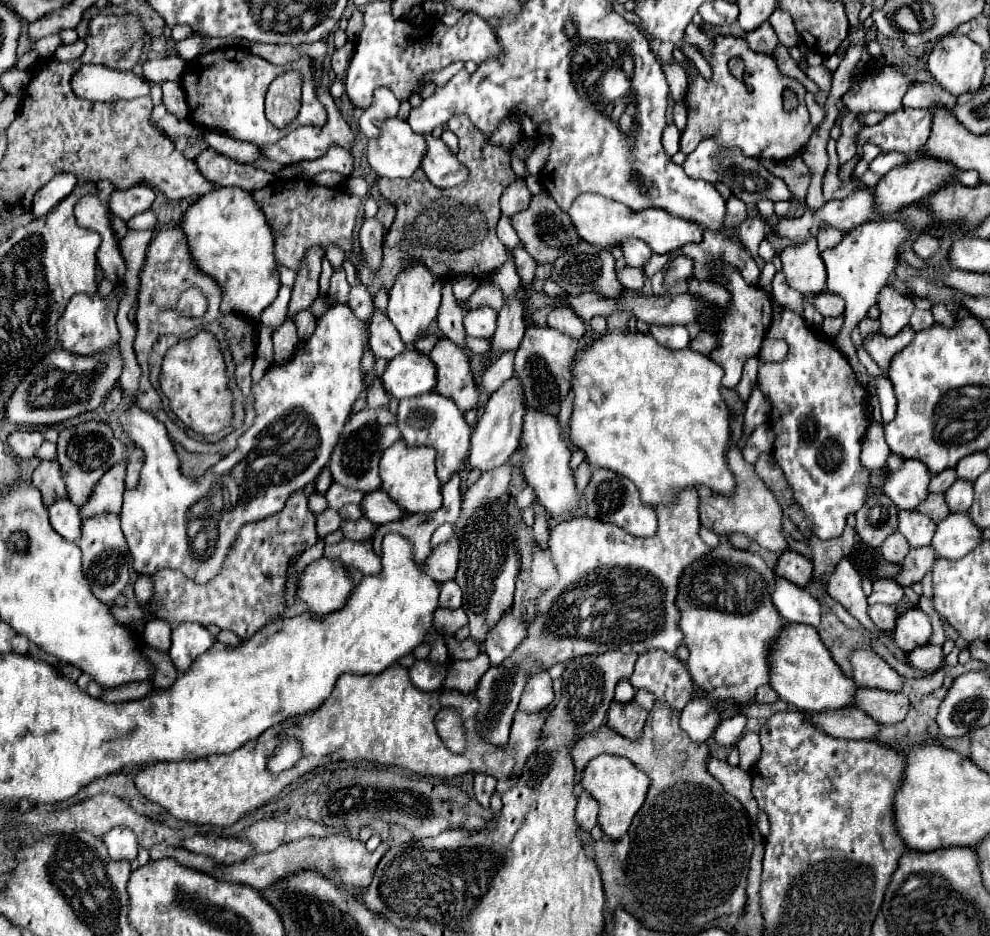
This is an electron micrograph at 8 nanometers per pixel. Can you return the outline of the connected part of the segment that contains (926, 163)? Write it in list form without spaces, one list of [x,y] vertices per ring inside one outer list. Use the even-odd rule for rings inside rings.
[[[917,155],[915,159],[911,159],[907,165],[903,167],[895,167],[891,169],[887,175],[883,175],[883,179],[877,183],[877,187],[873,189],[873,195],[877,199],[877,213],[879,217],[887,217],[887,215],[895,215],[897,211],[901,211],[903,207],[911,205],[913,201],[917,203],[921,197],[929,195],[931,191],[935,191],[939,185],[955,179],[951,175],[953,165],[939,161],[939,159],[925,159],[921,155]]]

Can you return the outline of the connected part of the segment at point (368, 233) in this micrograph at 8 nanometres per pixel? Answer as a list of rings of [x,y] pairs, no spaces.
[[[365,219],[361,227],[361,247],[367,265],[371,265],[371,271],[377,273],[381,267],[381,249],[383,249],[383,229],[377,219]]]

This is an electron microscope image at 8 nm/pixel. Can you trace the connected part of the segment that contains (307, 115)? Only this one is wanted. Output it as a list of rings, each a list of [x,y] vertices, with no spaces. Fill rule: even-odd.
[[[223,47],[217,51],[209,51],[199,55],[197,59],[189,61],[189,71],[183,75],[183,87],[187,91],[187,103],[189,103],[189,121],[203,129],[217,129],[227,133],[229,137],[237,141],[249,141],[257,147],[275,143],[299,125],[315,125],[321,127],[327,121],[325,107],[319,103],[317,95],[313,93],[313,77],[311,77],[311,63],[309,57],[301,57],[295,63],[289,63],[285,67],[271,65],[269,61],[251,55],[249,51],[241,51],[237,47]],[[287,71],[297,71],[303,77],[303,97],[301,97],[301,109],[297,117],[285,125],[283,129],[277,129],[269,119],[265,117],[265,93],[271,81]]]

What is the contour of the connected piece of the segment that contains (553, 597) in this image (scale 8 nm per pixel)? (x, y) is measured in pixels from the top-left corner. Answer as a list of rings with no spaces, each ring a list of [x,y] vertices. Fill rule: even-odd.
[[[681,489],[681,495],[677,493],[677,497],[673,497],[673,503],[657,505],[655,509],[659,515],[659,527],[657,533],[649,539],[627,535],[621,527],[613,523],[601,523],[587,515],[573,517],[571,521],[565,521],[551,531],[549,555],[559,573],[559,581],[541,593],[537,601],[535,619],[527,625],[527,637],[525,641],[521,641],[521,645],[537,645],[539,669],[549,669],[559,661],[565,663],[581,655],[599,655],[609,649],[623,651],[623,653],[639,653],[639,655],[647,649],[665,649],[669,653],[675,653],[675,649],[683,639],[677,627],[679,611],[675,607],[679,577],[695,557],[709,553],[707,545],[699,537],[701,523],[699,523],[697,503],[699,499],[695,489]],[[585,601],[589,601],[589,615],[581,619],[581,605]],[[609,613],[617,615],[617,623],[613,623],[617,627],[611,625],[609,631],[603,631],[605,627],[595,627],[597,619],[607,617]]]

